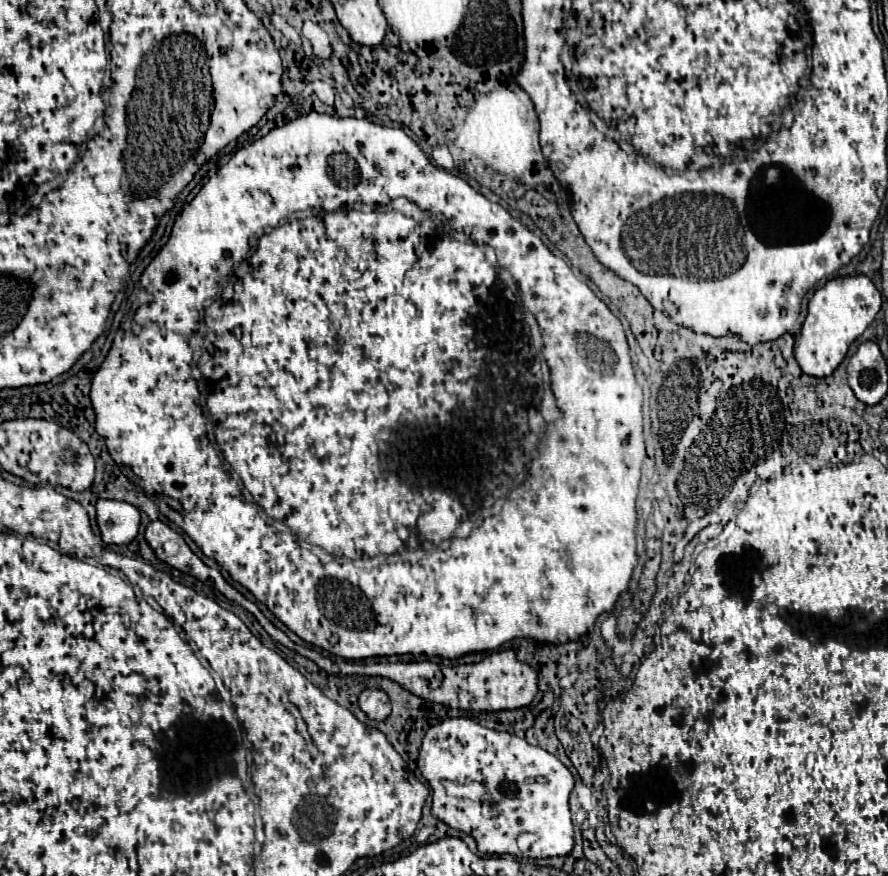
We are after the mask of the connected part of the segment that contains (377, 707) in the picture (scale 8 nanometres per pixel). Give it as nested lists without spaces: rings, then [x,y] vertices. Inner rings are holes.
[[[364,690],[358,696],[358,706],[372,720],[386,720],[390,716],[390,700],[384,690]]]

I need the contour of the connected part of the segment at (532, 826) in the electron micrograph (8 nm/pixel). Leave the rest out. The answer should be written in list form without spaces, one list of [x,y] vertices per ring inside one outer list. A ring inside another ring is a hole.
[[[450,718],[432,726],[422,742],[418,768],[432,788],[432,814],[450,828],[470,834],[482,854],[522,854],[516,846],[520,832],[536,832],[538,840],[526,856],[548,858],[566,856],[574,848],[574,828],[570,820],[568,796],[574,788],[572,772],[550,752],[526,740],[480,726],[470,718]],[[442,780],[456,784],[482,782],[492,798],[500,800],[502,814],[494,820],[482,818],[478,804],[448,796]]]

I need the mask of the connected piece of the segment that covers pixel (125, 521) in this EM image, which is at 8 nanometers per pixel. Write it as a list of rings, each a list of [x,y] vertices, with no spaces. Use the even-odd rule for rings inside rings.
[[[98,500],[98,528],[104,544],[130,544],[140,528],[140,512],[128,502]]]

